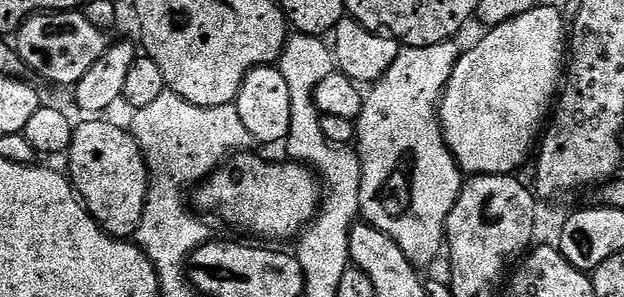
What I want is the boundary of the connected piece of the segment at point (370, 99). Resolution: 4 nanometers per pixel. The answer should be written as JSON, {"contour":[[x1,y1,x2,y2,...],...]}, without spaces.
{"contour":[[445,40,436,46,420,46,419,48,403,47,398,53,396,62,392,62,392,66,378,79,377,84,373,85,373,87,365,93,362,102,362,112,356,121,356,151,362,163,362,185,360,186,361,219,376,230,388,234,388,238,392,238,392,242,396,242,396,246,400,246,400,250,404,250,404,254,414,264,415,268,419,270,425,270,429,264,437,262,438,255,443,255,446,219,449,214,452,213,452,208,456,206,456,202,461,196,464,183,464,173,462,169,458,167,458,159,450,153,450,147,446,144,446,138,442,133,442,121,440,119,442,95,445,94,448,82,452,78,452,74,458,65,460,48,457,48,456,45,457,43,455,43,454,40]]}

